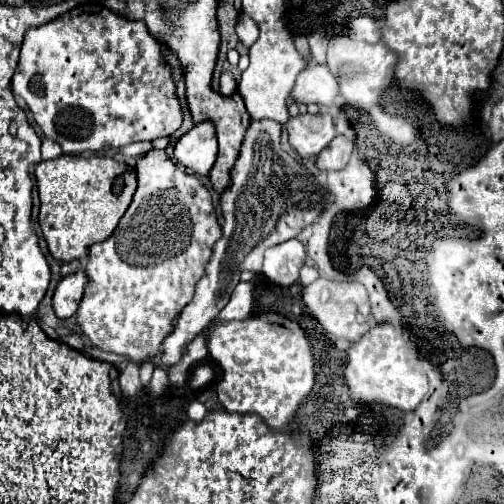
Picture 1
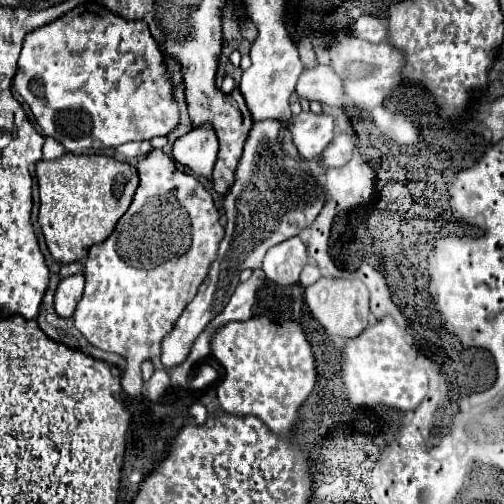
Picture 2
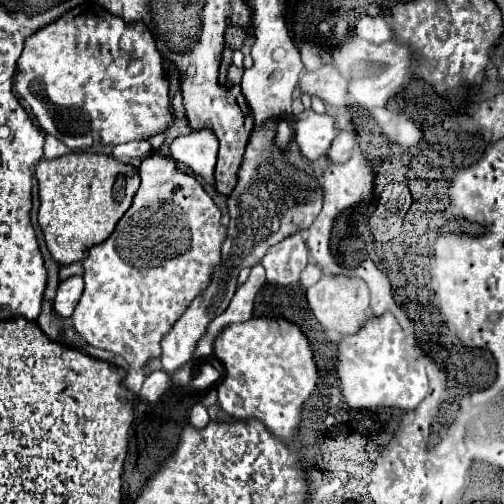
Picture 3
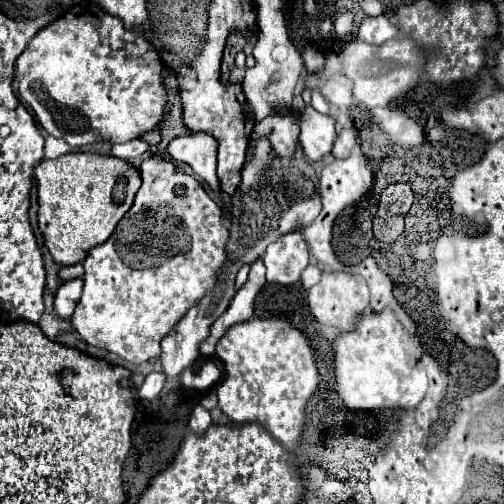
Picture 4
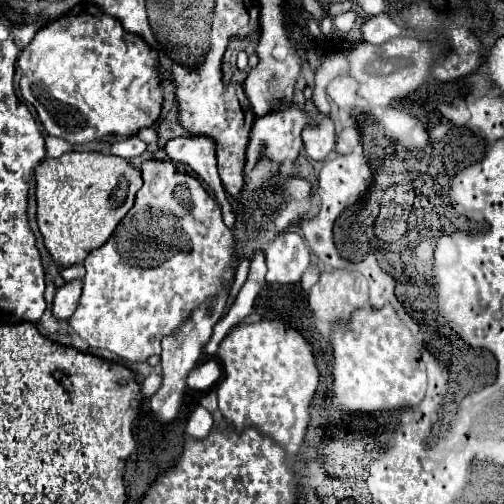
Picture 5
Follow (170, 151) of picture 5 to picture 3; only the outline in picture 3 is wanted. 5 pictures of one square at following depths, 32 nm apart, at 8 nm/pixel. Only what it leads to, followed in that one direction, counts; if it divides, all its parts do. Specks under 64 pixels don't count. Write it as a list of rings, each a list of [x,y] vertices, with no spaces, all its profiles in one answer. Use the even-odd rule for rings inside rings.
[[[196,130],[188,136],[180,136],[170,144],[170,154],[176,162],[182,162],[202,176],[210,186],[214,186],[218,140],[208,130]]]

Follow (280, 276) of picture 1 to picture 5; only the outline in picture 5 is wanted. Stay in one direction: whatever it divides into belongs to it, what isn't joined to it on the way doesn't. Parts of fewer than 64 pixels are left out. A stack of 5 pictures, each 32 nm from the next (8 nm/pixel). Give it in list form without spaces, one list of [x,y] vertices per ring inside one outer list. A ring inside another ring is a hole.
[[[282,232],[272,246],[266,248],[266,282],[268,284],[294,284],[310,266],[310,250],[304,238],[296,232]]]

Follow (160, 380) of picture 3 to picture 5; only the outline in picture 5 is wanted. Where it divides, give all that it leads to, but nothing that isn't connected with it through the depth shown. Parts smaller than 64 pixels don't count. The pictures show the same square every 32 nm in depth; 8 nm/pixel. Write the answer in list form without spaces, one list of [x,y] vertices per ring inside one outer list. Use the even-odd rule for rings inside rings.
[[[150,374],[148,378],[144,378],[144,382],[142,382],[142,394],[146,398],[150,398],[158,388],[160,388],[160,376],[158,374]]]

